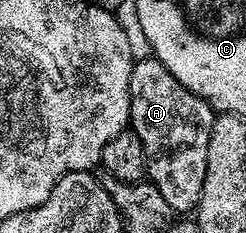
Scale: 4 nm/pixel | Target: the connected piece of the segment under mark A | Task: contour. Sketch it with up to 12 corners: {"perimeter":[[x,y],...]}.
{"perimeter":[[153,55],[130,80],[146,175],[197,210],[214,108]]}

